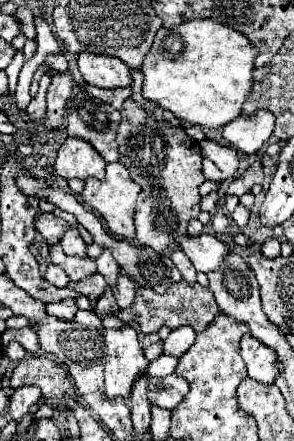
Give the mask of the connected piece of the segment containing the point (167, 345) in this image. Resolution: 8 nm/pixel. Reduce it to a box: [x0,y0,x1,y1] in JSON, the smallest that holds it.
[164,327,196,357]

